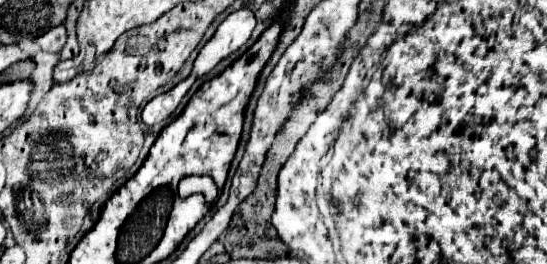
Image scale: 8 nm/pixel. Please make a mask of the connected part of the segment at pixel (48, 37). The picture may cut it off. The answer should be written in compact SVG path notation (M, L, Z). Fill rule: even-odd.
M63 25L53 27L51 31L43 33L43 35L37 39L39 47L41 47L43 51L49 51L49 53L59 53L59 51L63 49L65 41L67 41L67 33L65 33L65 27L63 27Z

